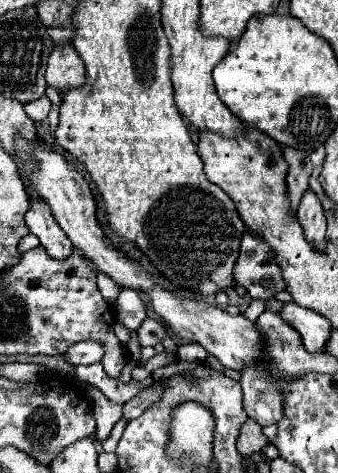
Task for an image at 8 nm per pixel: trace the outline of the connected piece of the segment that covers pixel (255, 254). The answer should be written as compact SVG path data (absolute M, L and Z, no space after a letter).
M248 232L242 236L240 256L234 268L234 282L246 288L252 298L262 300L272 298L276 292L284 290L282 272L274 264L268 244Z

